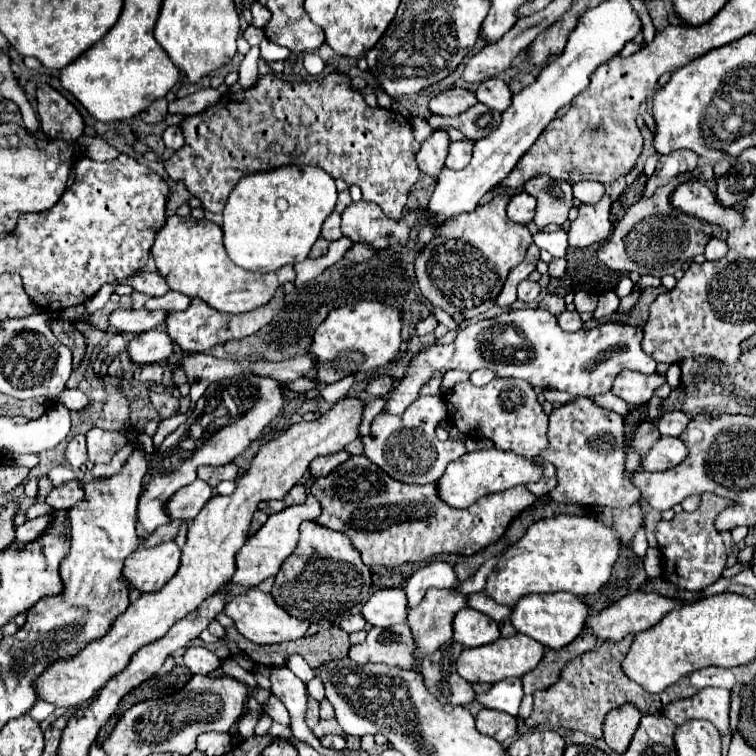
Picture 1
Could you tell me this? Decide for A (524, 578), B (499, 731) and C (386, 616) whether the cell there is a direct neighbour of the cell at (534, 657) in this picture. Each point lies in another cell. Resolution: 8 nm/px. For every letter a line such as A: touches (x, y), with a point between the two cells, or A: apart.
A: apart
B: apart
C: apart

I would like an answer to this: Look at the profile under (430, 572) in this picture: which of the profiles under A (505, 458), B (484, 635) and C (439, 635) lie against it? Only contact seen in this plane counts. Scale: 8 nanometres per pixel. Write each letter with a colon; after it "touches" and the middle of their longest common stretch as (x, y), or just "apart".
A: apart
B: apart
C: touches (425, 594)

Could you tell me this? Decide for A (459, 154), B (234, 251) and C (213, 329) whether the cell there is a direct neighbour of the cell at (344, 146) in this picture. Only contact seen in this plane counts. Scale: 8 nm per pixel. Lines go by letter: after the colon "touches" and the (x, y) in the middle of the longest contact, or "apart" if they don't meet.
A: apart
B: touches (272, 169)
C: apart

